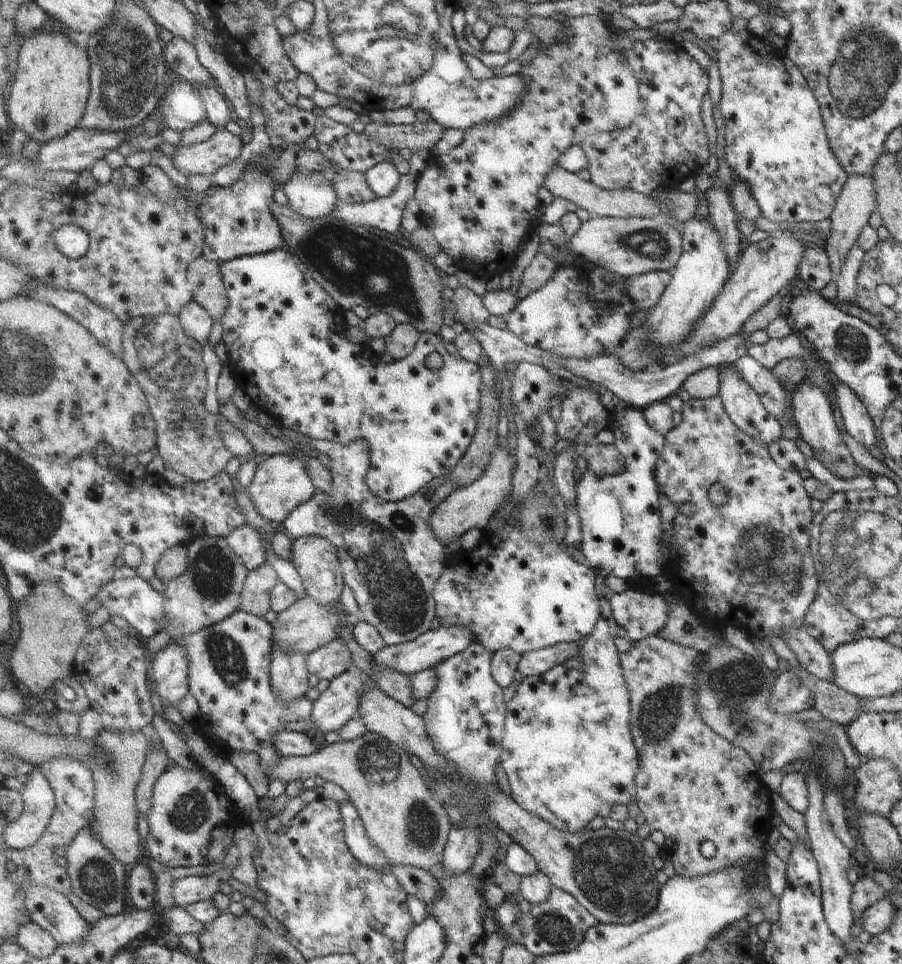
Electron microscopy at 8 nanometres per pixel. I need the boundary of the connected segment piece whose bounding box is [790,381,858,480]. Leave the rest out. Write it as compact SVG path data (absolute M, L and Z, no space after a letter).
M802 381L793 388L791 394L792 416L795 420L797 430L801 440L815 452L815 458L835 476L835 478L847 480L856 477L855 462L849 450L843 444L836 427L835 420L831 414L831 409L824 394L817 390L817 386L809 386Z

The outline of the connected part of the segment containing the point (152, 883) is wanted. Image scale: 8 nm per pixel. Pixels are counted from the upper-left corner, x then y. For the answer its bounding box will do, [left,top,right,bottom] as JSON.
[127,865,157,910]

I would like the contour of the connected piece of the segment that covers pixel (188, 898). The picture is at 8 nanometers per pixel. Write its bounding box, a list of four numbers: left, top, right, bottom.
[170,876,220,907]

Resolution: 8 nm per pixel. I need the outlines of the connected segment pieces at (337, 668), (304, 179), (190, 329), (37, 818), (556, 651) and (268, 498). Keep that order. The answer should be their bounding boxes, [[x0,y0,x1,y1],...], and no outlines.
[[307,638,354,681],[281,172,338,218],[178,301,213,346],[5,768,57,849],[517,643,581,677],[248,454,317,528]]

